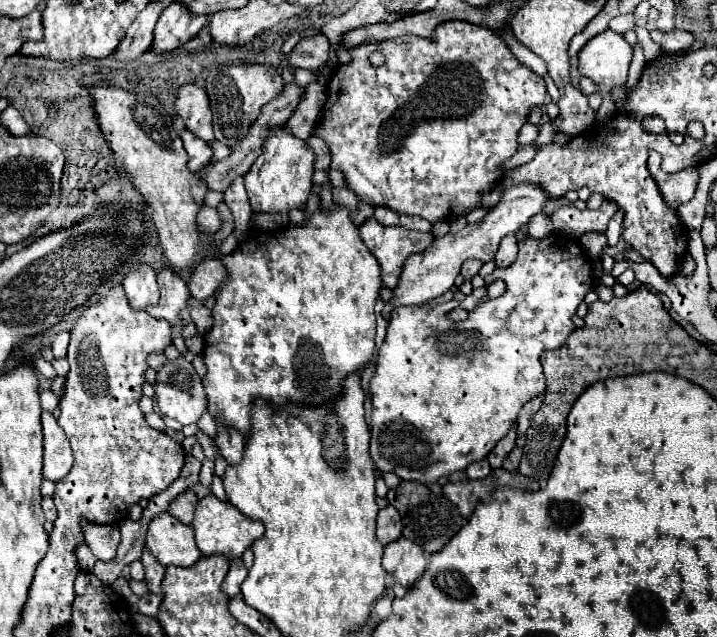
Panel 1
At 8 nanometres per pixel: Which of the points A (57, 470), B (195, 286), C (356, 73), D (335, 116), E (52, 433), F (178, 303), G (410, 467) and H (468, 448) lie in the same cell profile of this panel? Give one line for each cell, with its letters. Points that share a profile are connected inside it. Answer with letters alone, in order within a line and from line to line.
A E
B
C D
F
G H

